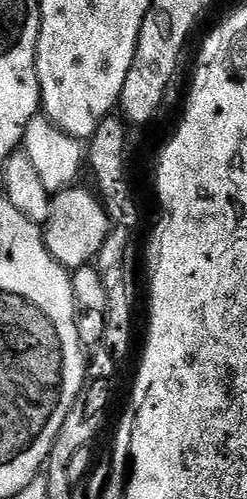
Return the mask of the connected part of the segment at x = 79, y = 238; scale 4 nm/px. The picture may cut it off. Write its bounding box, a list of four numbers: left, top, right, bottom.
[45,184,113,271]

